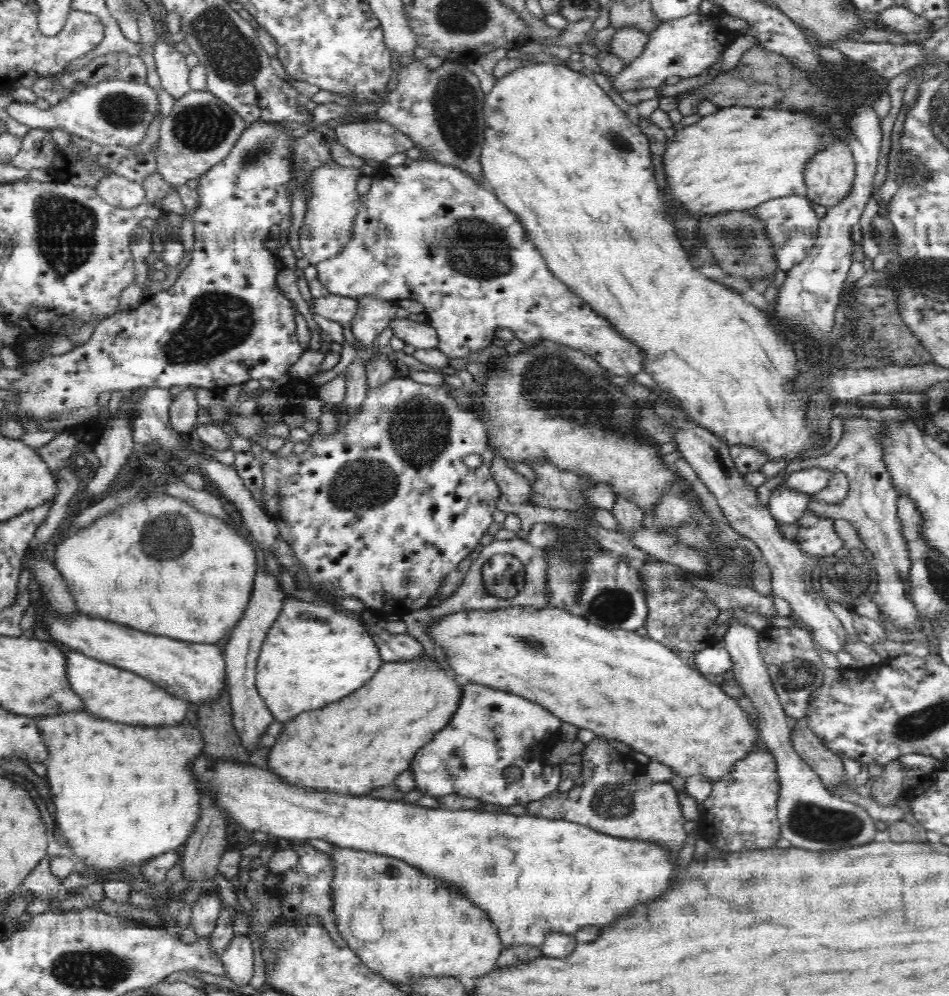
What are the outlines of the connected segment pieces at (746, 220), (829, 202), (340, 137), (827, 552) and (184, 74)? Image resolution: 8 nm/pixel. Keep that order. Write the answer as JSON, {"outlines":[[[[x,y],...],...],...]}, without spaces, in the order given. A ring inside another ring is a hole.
{"outlines":[[[[747,210],[724,211],[720,214],[704,215],[698,219],[699,236],[724,273],[740,276],[740,280],[746,278],[760,280],[779,269],[776,247],[770,238],[766,238],[768,223],[765,220],[750,216]]],[[[847,143],[829,147],[830,150],[822,149],[810,166],[805,166],[805,183],[811,202],[832,209],[853,192],[857,167]]],[[[344,121],[334,124],[337,140],[349,148],[356,156],[383,162],[396,152],[405,152],[415,144],[406,134],[400,132],[393,124],[385,121]]],[[[808,510],[795,522],[799,526],[795,542],[808,556],[832,558],[835,552],[844,548],[838,537],[834,519]]],[[[161,38],[154,45],[154,60],[156,71],[161,80],[161,87],[175,100],[184,97],[191,90],[189,85],[190,70],[185,56],[173,45],[164,43]]]]}

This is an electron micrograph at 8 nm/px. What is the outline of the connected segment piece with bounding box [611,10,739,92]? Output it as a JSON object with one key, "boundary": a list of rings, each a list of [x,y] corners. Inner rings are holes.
{"boundary":[[[698,10],[682,18],[660,23],[652,30],[648,42],[637,60],[619,73],[611,76],[612,85],[618,92],[657,88],[669,76],[692,77],[711,68],[720,54],[738,37],[739,33],[718,25],[715,16],[703,14]]]}

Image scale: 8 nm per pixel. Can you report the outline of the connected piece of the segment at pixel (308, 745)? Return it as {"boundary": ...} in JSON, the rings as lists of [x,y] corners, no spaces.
{"boundary":[[[423,653],[418,659],[412,660],[395,660],[394,662],[386,662],[379,666],[378,672],[374,674],[374,678],[358,688],[354,694],[348,694],[346,698],[342,698],[340,702],[334,702],[334,704],[328,704],[320,710],[310,710],[298,714],[297,717],[286,721],[284,728],[282,728],[282,734],[278,741],[271,747],[269,758],[267,759],[269,765],[269,771],[276,774],[281,780],[292,784],[293,786],[305,787],[310,789],[316,789],[317,791],[330,791],[336,794],[349,794],[349,795],[368,795],[372,790],[386,785],[394,785],[394,781],[404,771],[410,769],[410,762],[413,762],[415,755],[424,747],[427,743],[432,741],[434,735],[442,730],[445,726],[449,725],[452,717],[457,712],[458,704],[460,704],[462,693],[464,692],[465,682],[456,682],[457,674],[454,674],[448,666],[448,660],[430,660],[432,656]]]}

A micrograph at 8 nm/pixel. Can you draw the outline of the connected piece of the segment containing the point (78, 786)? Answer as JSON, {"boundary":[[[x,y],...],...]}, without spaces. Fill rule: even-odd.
{"boundary":[[[86,709],[77,711],[62,712],[59,715],[45,715],[35,718],[35,724],[39,728],[39,734],[42,737],[42,743],[47,748],[49,755],[45,766],[47,767],[47,780],[50,784],[53,794],[53,804],[56,806],[55,822],[58,824],[58,830],[66,835],[66,840],[70,843],[72,858],[76,866],[94,867],[98,871],[101,884],[108,881],[106,874],[128,874],[127,866],[134,864],[140,866],[146,860],[150,860],[164,852],[170,850],[180,851],[185,840],[193,831],[194,825],[200,818],[200,788],[199,779],[193,774],[192,768],[194,760],[204,754],[205,739],[204,732],[192,721],[192,717],[184,718],[176,726],[128,726],[120,722],[112,722],[113,719],[101,719],[93,715]]]}

